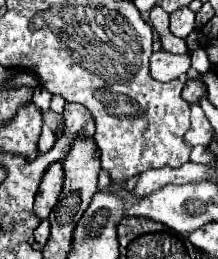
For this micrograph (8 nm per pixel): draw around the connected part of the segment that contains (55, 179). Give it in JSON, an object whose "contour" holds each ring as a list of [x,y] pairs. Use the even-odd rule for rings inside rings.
{"contour":[[[60,162],[50,164],[48,170],[44,172],[44,176],[42,176],[42,182],[40,182],[40,188],[38,188],[38,194],[36,194],[36,202],[34,202],[34,214],[38,218],[48,218],[50,210],[58,202],[62,182],[64,182],[62,164]]]}

